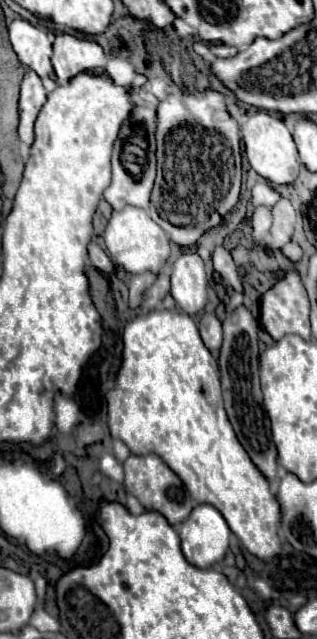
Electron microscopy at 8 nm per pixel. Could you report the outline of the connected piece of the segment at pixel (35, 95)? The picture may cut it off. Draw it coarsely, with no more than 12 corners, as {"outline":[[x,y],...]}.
{"outline":[[25,68],[19,138],[33,144],[33,124],[47,100],[41,78]]}

